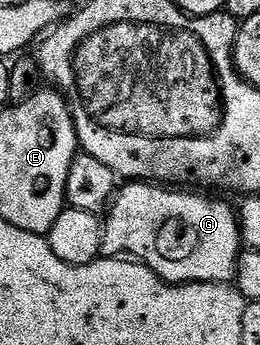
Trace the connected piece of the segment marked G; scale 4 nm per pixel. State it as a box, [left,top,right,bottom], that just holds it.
[102,181,243,283]

